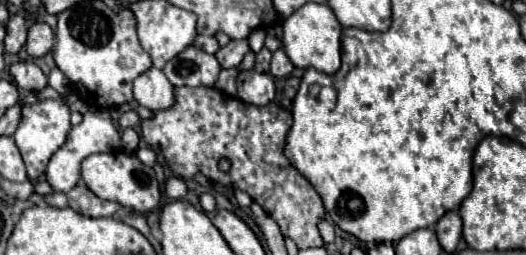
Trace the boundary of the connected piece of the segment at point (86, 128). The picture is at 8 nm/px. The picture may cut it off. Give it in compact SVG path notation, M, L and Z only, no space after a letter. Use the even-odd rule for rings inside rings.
M89 108L83 114L83 122L79 126L71 128L67 142L49 160L49 166L47 166L47 172L45 172L47 182L53 186L55 192L69 192L81 178L81 162L95 152L113 152L113 150L117 150L117 144L121 146L121 136L119 136L119 130L113 124L111 112L105 110L105 108L99 108L99 110Z

